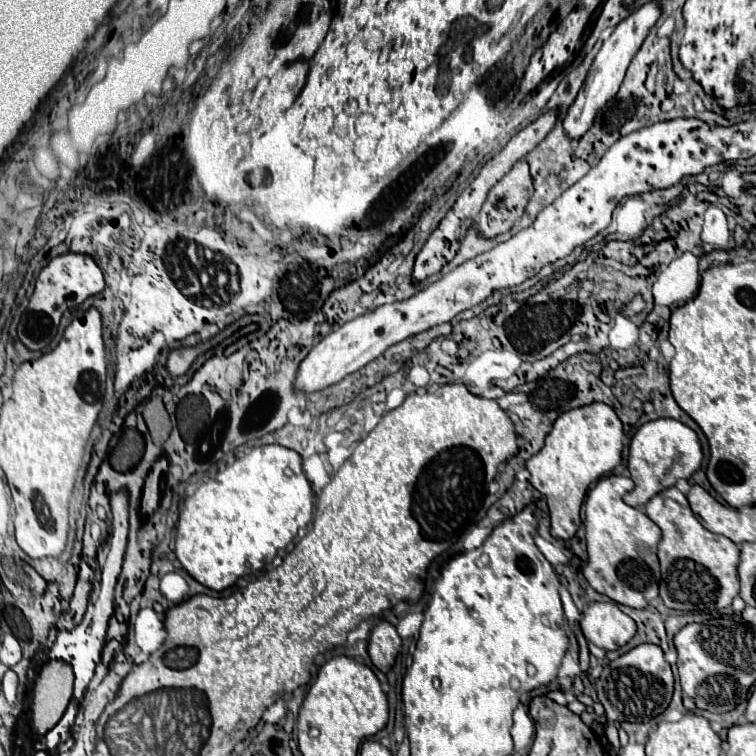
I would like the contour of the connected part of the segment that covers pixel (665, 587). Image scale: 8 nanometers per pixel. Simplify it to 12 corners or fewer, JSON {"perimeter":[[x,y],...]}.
{"perimeter":[[666,488],[644,506],[662,530],[660,598],[728,608],[738,546],[706,530]]}

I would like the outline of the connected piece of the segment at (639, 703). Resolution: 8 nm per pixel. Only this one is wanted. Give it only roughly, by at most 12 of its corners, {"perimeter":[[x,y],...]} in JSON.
{"perimeter":[[640,644],[596,680],[606,718],[646,722],[674,692],[656,644]]}

